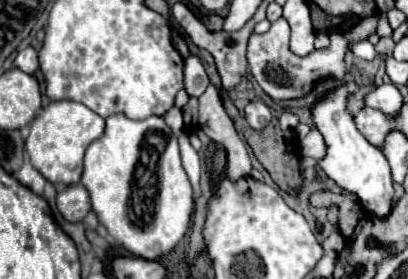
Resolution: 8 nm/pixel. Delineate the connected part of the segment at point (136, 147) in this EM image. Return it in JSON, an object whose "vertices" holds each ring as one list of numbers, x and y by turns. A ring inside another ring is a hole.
{"vertices":[[125,114,109,116,103,138,95,140,85,152,81,184,89,190,91,206,97,212,99,222,107,228,113,242,129,254,157,260,177,246,191,224,191,214,195,208,193,188,187,172,181,166,177,136,161,116,149,116,145,120,129,120],[143,162,155,162,157,192,151,220,139,224,131,218,131,188,135,170]]}

